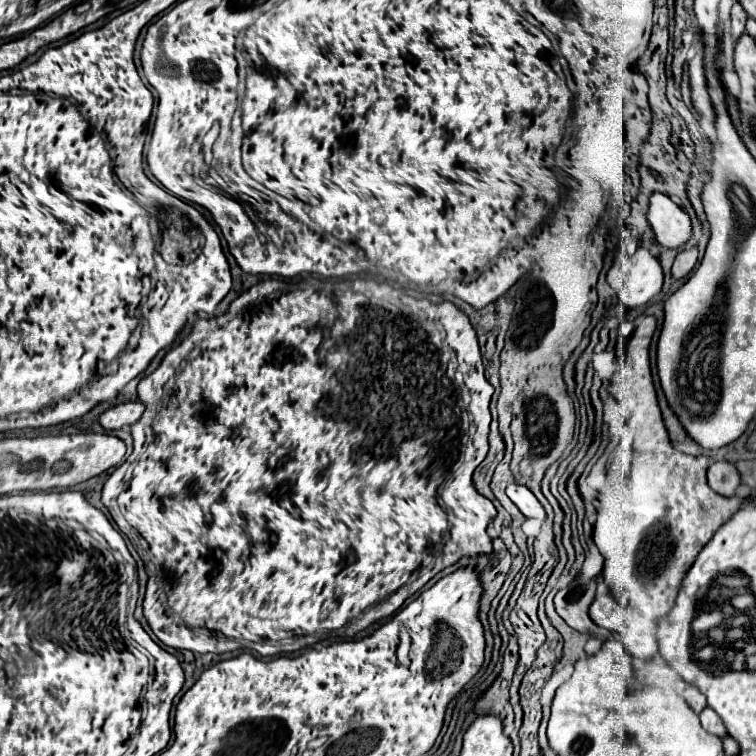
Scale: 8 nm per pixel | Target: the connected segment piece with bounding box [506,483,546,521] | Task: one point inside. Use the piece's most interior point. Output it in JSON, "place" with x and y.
{"place":[519,495]}

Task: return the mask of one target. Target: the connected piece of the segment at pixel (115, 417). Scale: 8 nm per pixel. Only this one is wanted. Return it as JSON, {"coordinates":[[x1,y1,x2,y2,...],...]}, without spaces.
{"coordinates":[[140,401,136,403,118,403,110,409,106,409,100,415,100,425,106,431,114,431,114,429,126,429,132,423,136,423,144,413,144,405]]}

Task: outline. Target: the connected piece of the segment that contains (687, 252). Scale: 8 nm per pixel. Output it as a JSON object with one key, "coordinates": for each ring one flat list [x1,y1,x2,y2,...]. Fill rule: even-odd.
{"coordinates":[[686,247,686,249,680,249,676,259,674,259,674,265,672,265,672,277,674,279,682,279,686,277,694,265,696,265,696,259,698,259,698,251,696,247]]}

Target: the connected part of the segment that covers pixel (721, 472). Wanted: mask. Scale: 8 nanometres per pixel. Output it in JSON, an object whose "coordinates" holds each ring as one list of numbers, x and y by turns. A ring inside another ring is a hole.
{"coordinates":[[728,461,712,463,708,467,708,485,718,495,724,495,724,497,736,495,738,487,740,487,740,475,738,475,734,463,728,463]]}

